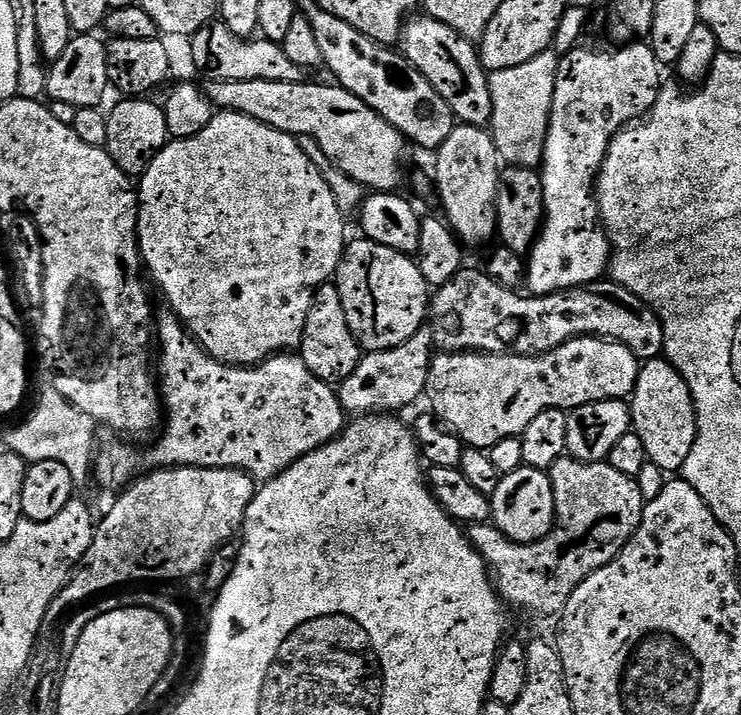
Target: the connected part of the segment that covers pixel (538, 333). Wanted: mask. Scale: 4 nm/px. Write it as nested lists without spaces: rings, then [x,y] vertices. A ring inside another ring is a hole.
[[[465,266],[450,282],[435,289],[430,300],[430,327],[432,343],[440,352],[486,352],[489,354],[511,354],[514,356],[542,356],[561,348],[568,340],[579,336],[599,336],[615,340],[626,346],[637,360],[658,360],[664,356],[664,324],[641,296],[608,278],[595,284],[584,284],[581,288],[570,288],[566,292],[551,292],[549,296],[523,294],[499,284],[494,277],[479,268]]]

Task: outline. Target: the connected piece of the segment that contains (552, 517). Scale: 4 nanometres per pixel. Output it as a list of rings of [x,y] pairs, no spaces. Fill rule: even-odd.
[[[520,467],[512,473],[501,475],[498,490],[490,497],[493,525],[500,527],[501,537],[514,544],[533,544],[541,540],[556,521],[556,499],[554,486],[543,468]]]

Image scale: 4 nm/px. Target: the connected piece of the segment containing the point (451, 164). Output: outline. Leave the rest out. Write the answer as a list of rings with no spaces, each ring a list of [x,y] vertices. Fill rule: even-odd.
[[[461,123],[446,138],[446,142],[435,153],[436,172],[434,171],[434,188],[444,202],[447,223],[453,232],[460,237],[465,245],[484,244],[488,239],[495,237],[498,232],[500,219],[496,209],[496,199],[500,197],[502,183],[502,161],[496,144],[492,141],[492,133],[487,127],[475,128],[474,125]]]

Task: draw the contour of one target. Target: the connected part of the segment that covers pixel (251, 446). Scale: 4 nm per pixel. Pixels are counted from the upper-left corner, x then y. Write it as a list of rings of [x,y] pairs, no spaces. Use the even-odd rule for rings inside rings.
[[[171,310],[157,315],[154,320],[154,336],[158,341],[158,364],[160,360],[160,376],[158,372],[158,395],[162,401],[162,431],[155,437],[156,445],[144,456],[145,469],[159,470],[161,468],[237,468],[248,473],[260,482],[272,480],[282,474],[294,462],[298,462],[306,454],[328,443],[340,435],[346,423],[346,413],[340,404],[337,389],[333,385],[322,382],[306,366],[306,362],[298,354],[277,354],[268,357],[261,364],[241,366],[239,364],[223,364],[215,360],[206,349],[196,341],[195,336],[188,331],[183,320]]]

